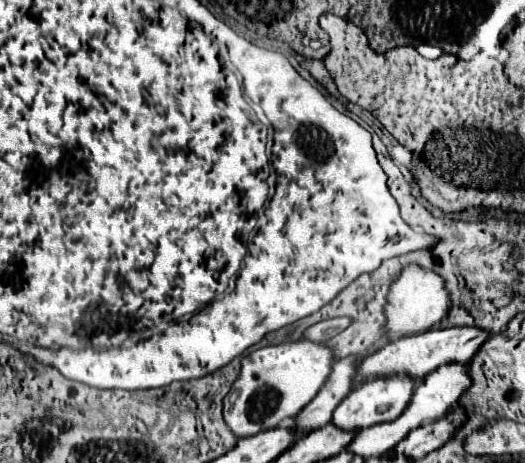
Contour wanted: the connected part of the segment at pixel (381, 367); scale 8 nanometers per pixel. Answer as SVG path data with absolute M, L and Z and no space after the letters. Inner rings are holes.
M463 326L463 328L439 328L439 330L429 330L417 336L409 336L409 338L399 338L395 342L389 342L387 346L383 346L381 350L377 350L375 354L369 354L357 370L355 382L361 384L365 380L377 378L377 376L393 376L393 374L407 374L413 376L417 380L425 378L429 372L433 372L435 368L439 368L441 364L447 362L469 362L473 358L473 354L479 352L479 346L483 346L483 340L489 340L487 330L479 330L475 326Z

